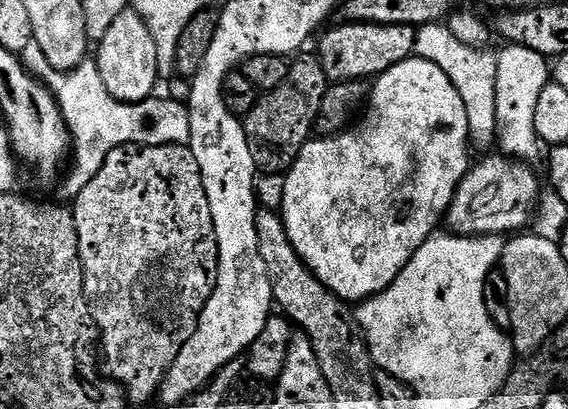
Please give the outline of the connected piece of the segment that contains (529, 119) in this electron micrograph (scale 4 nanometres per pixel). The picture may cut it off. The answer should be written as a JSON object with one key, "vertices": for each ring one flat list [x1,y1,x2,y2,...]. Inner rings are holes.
{"vertices":[[516,43,502,48,497,51,495,68,496,146,505,157,530,164,539,158,542,151,534,119,538,99,552,76,550,62,544,55]]}

